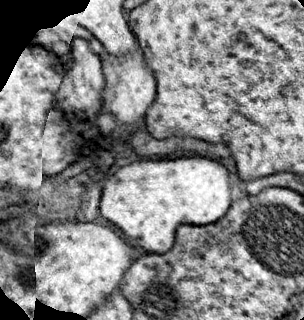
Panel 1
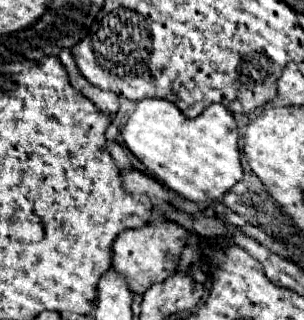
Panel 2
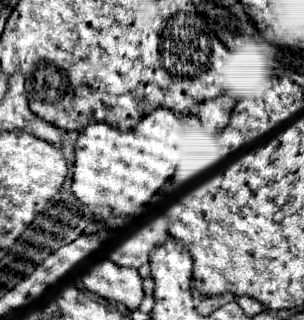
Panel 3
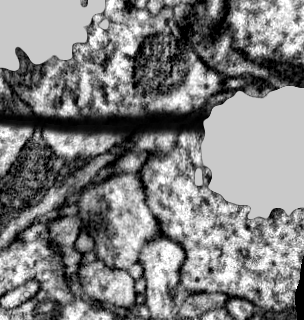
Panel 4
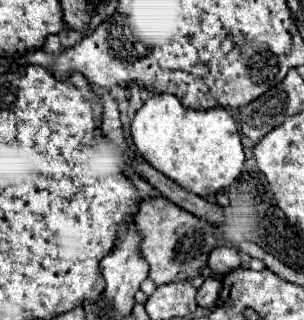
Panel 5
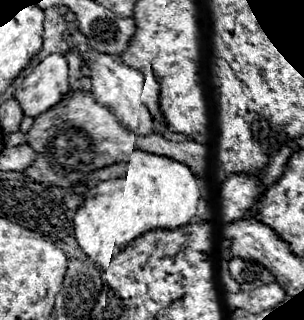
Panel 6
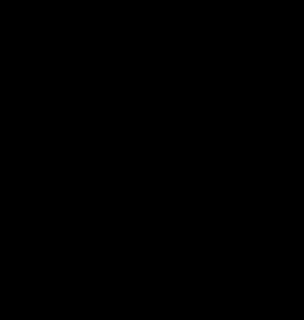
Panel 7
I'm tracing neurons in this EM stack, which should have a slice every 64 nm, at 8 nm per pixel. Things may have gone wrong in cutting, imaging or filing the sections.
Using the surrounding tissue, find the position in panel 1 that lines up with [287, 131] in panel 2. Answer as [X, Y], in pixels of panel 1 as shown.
[93, 277]

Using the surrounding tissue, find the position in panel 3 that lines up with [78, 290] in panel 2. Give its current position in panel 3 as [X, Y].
[212, 272]

